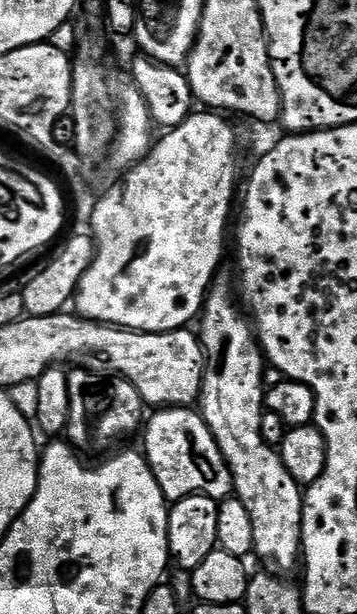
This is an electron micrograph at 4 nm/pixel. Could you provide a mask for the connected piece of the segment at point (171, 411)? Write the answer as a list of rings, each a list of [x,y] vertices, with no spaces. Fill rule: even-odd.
[[[162,407],[155,413],[158,414],[151,421],[149,418],[144,425],[144,456],[152,467],[156,483],[160,483],[167,502],[173,503],[197,493],[219,503],[231,496],[234,493],[234,480],[230,468],[201,412],[190,407]]]

